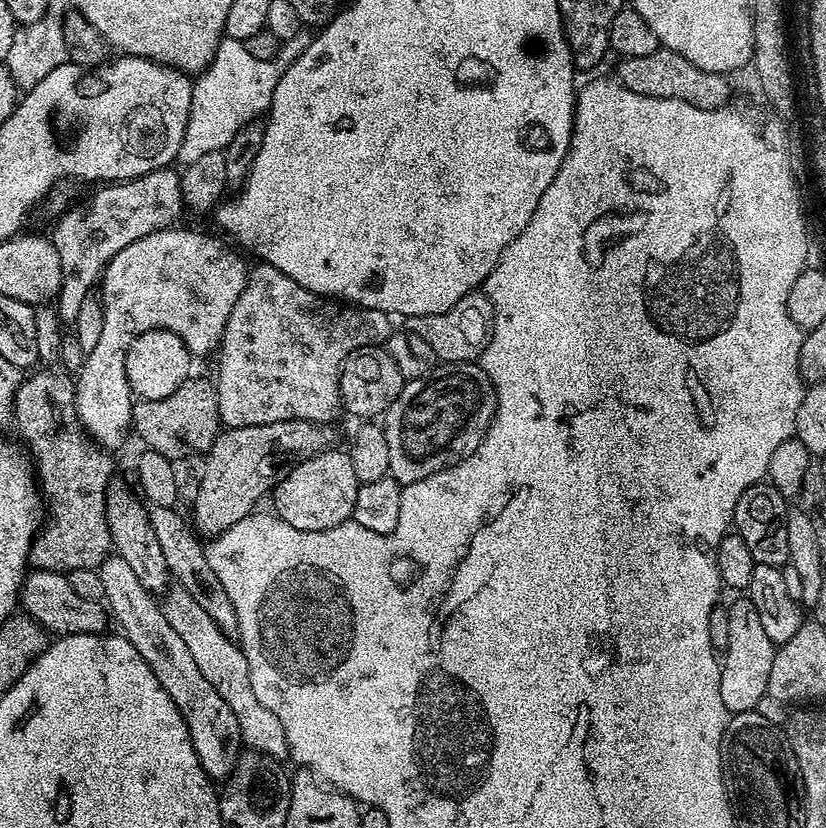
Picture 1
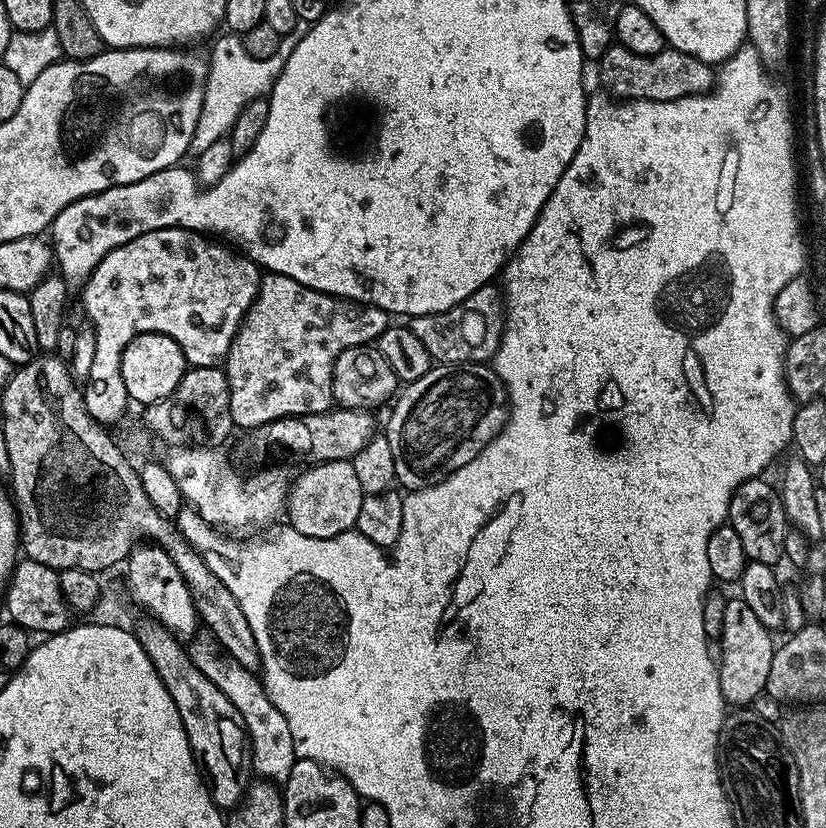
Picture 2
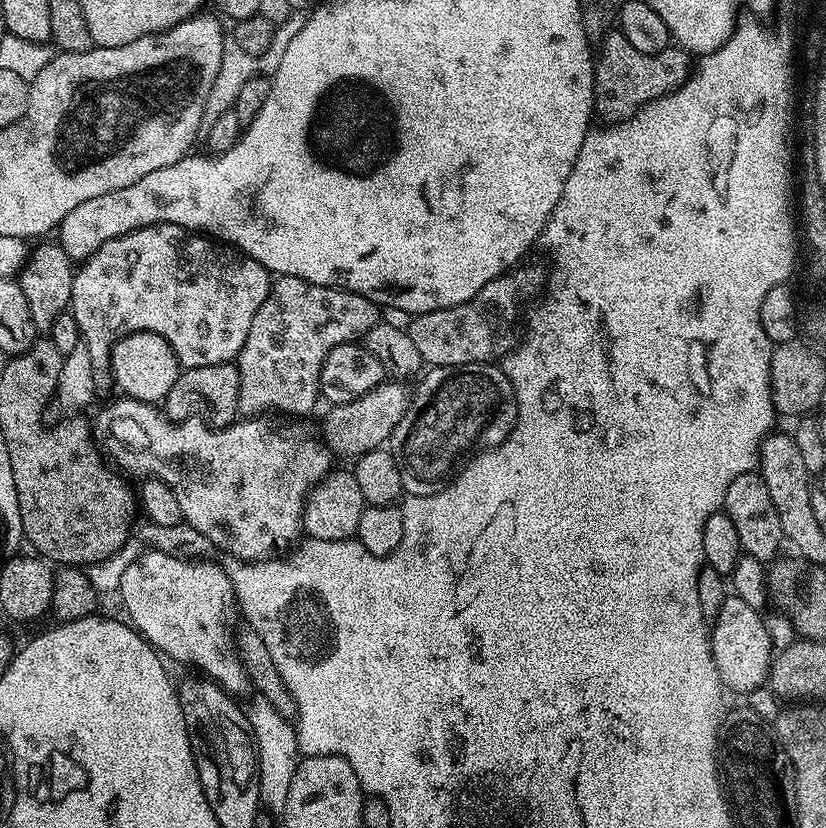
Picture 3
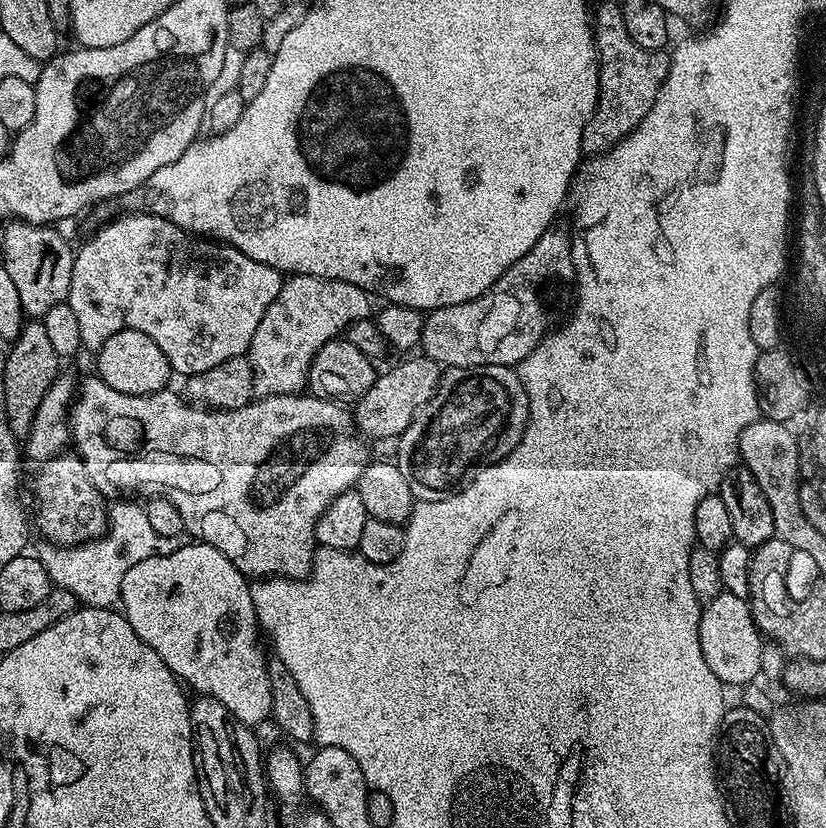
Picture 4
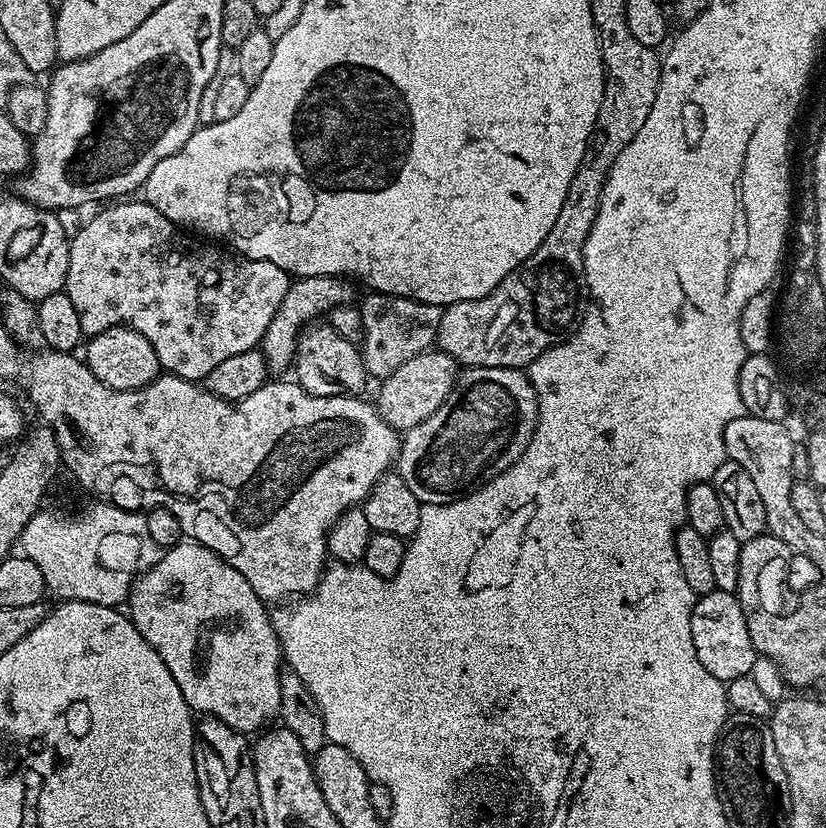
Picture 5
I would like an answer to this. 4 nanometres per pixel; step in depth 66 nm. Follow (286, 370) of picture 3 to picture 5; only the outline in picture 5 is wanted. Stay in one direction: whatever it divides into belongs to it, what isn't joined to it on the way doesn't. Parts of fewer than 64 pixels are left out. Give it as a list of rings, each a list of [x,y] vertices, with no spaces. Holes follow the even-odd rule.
[[[301,276],[293,279],[286,290],[286,298],[282,298],[282,306],[278,306],[278,314],[274,314],[270,326],[266,326],[266,334],[262,341],[262,351],[268,371],[272,374],[284,374],[293,367],[296,351],[301,342],[301,333],[319,318],[327,317],[338,306],[351,305],[353,281],[339,276]]]

